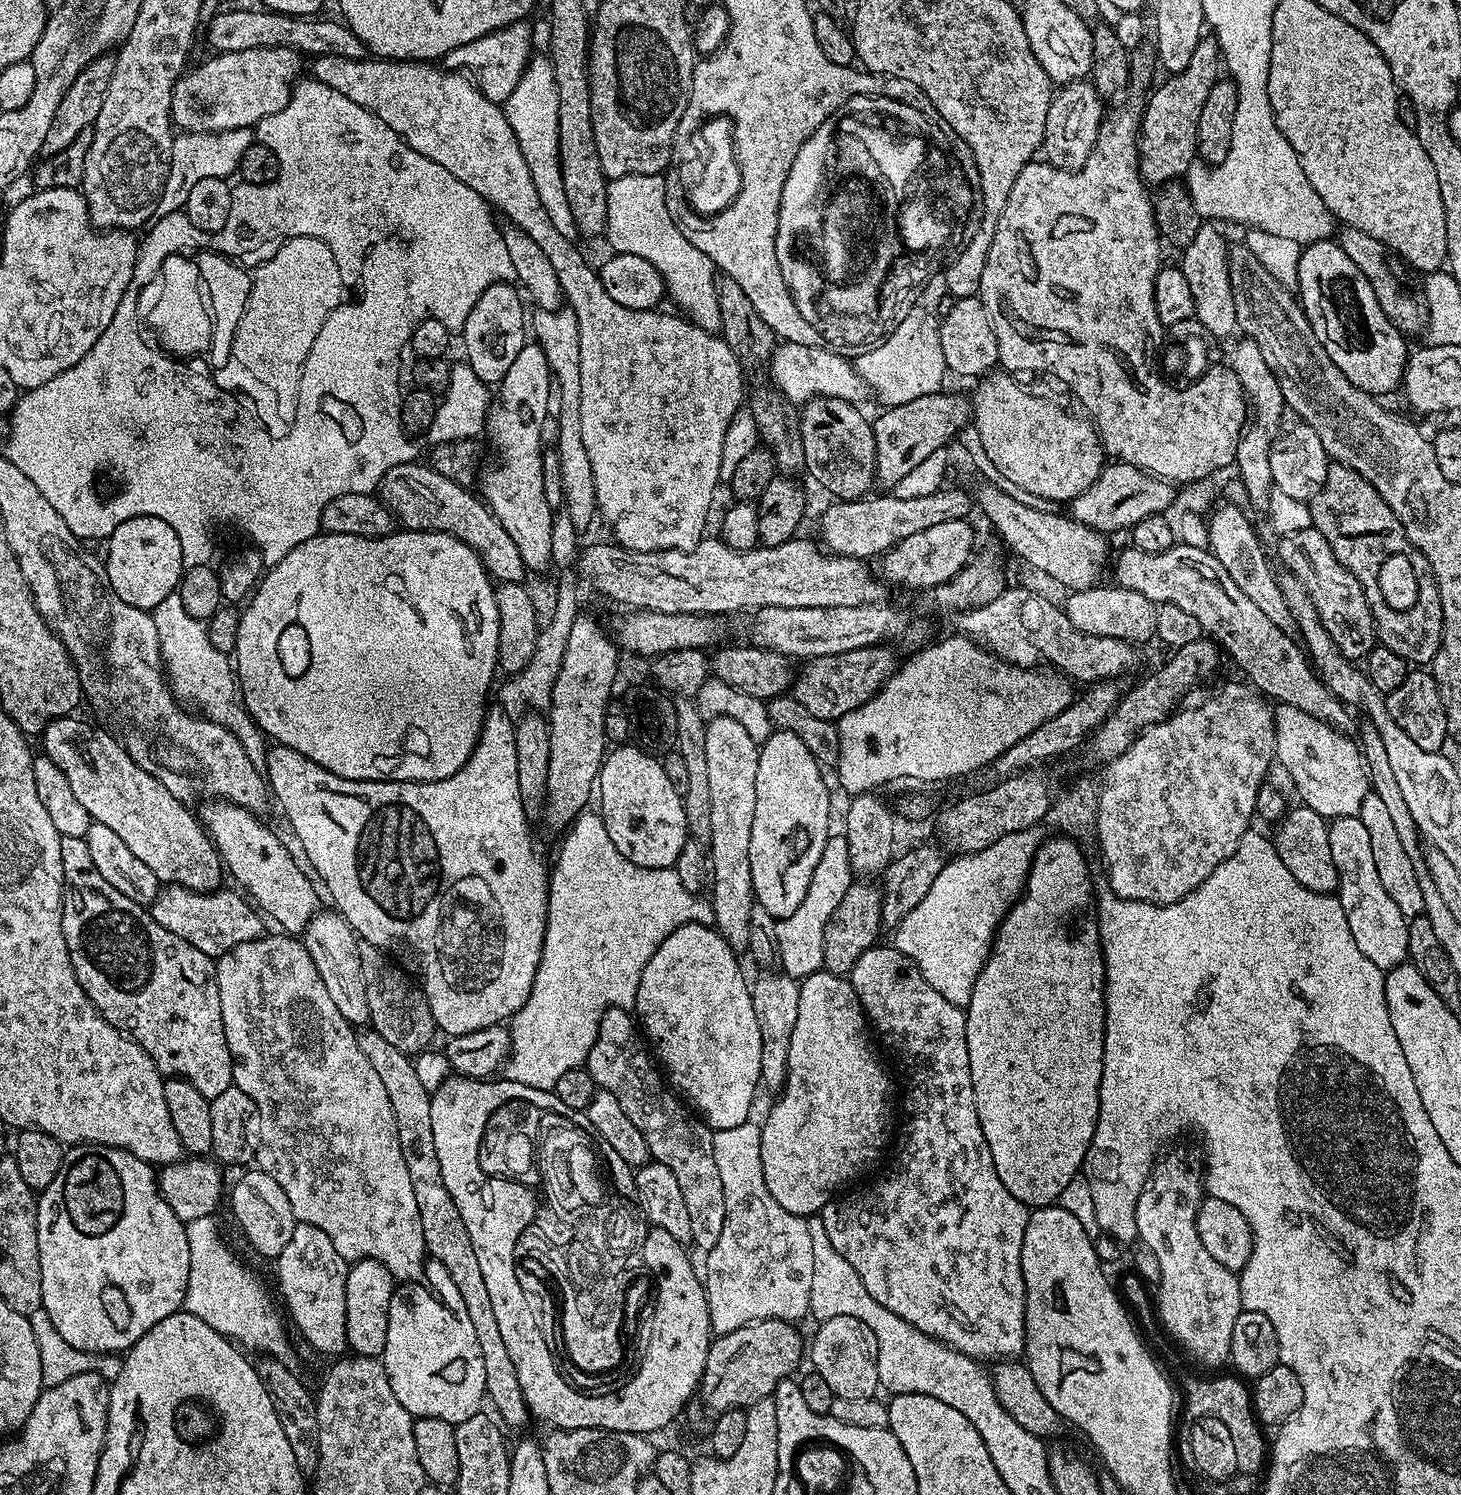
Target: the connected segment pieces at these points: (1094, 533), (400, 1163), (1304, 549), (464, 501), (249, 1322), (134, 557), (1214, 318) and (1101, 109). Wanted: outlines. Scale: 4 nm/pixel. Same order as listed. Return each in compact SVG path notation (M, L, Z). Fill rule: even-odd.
M980 482L974 489L974 500L978 505L978 512L980 510L996 527L996 534L1010 549L1011 555L1013 552L1014 555L1021 556L1030 567L1057 580L1064 590L1077 592L1097 587L1101 583L1100 575L1108 560L1109 537L1105 533L1086 527L1068 514L1032 510L1004 494L998 486L987 482Z
M265 934L256 940L234 945L227 954L216 960L216 981L218 994L222 1002L222 1022L226 1042L232 1055L232 1083L241 1088L258 1106L260 1115L260 1148L256 1152L255 1163L259 1171L270 1174L282 1190L286 1190L286 1198L290 1198L290 1210L294 1210L297 1221L310 1226L318 1226L330 1242L334 1242L334 1250L342 1254L349 1262L364 1259L376 1259L388 1268L396 1282L416 1282L424 1275L426 1249L422 1238L422 1218L418 1210L418 1202L414 1198L414 1186L410 1186L410 1173L406 1170L406 1158L402 1158L402 1146L398 1142L398 1126L394 1122L394 1110L390 1110L390 1098L386 1095L386 1086L378 1079L374 1066L370 1066L370 1058L362 1054L362 1046L356 1041L357 1029L342 1018L338 1006L334 1006L314 960L306 950L303 939L292 934L271 936Z
M1317 528L1289 532L1280 544L1280 560L1288 564L1287 571L1304 583L1308 597L1312 599L1320 621L1333 639L1334 646L1348 661L1360 662L1377 647L1376 619L1372 617L1370 606L1366 602L1364 587L1338 562L1334 550L1330 550L1330 542L1322 538Z
M413 462L390 466L382 478L378 489L379 499L388 507L397 521L400 520L410 532L441 532L450 534L466 546L473 548L480 555L488 570L488 575L497 581L523 581L526 565L514 538L502 526L498 517L492 515L491 508L471 487L454 482L427 463Z
M215 1215L194 1218L187 1221L188 1241L190 1242L190 1278L184 1295L184 1308L190 1314L202 1318L206 1326L218 1330L225 1338L235 1342L241 1349L253 1348L256 1354L267 1354L273 1358L287 1357L288 1332L284 1329L285 1317L276 1313L264 1284L232 1253L230 1245L224 1241L220 1228L216 1225Z
M149 516L130 518L108 537L106 547L108 556L104 560L104 568L108 572L110 586L114 586L122 602L151 610L158 606L158 602L162 602L162 598L173 595L179 589L180 578L185 570L182 542L178 542L178 534L174 534L174 526L170 526L170 522Z
M1201 223L1198 234L1189 245L1183 248L1182 256L1184 261L1179 261L1178 267L1184 272L1186 282L1190 282L1190 294L1194 298L1194 306L1196 307L1194 316L1202 327L1208 331L1209 337L1228 336L1231 332L1237 331L1236 311L1234 310L1234 294L1230 290L1230 278L1228 277L1228 249L1229 241L1224 241L1224 236L1211 223Z
M1083 79L1063 85L1053 95L1050 110L1046 114L1046 130L1042 145L1043 159L1056 168L1069 170L1081 168L1086 158L1090 158L1092 148L1096 145L1100 124L1105 115L1105 103L1096 92L1093 83Z

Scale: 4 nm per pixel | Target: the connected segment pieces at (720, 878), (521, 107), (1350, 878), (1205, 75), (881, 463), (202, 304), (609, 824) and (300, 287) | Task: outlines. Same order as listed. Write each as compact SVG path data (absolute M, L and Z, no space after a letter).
M729 716L711 717L706 728L706 759L713 835L710 845L710 899L716 919L714 928L733 950L744 950L750 938L750 910L754 903L750 878L750 826L754 826L754 778L758 778L760 769L758 741L746 734L742 722L736 722Z
M536 54L529 59L518 86L514 86L514 94L510 94L502 107L510 122L510 130L514 130L514 138L522 150L522 158L526 158L526 166L530 166L530 178L534 178L534 187L538 190L538 198L542 198L542 206L546 206L546 214L550 214L550 222L554 222L558 234L566 234L566 238L575 241L578 233L574 213L566 200L566 186L562 184L558 154L559 101L551 60L547 55Z
M1337 815L1336 821L1332 820L1328 825L1330 851L1333 854L1334 866L1337 867L1337 874L1340 876L1338 895L1340 905L1350 922L1350 934L1354 934L1354 942L1358 942L1358 950L1374 962L1381 970L1396 968L1399 964L1408 960L1408 921L1398 910L1390 894L1382 886L1378 879L1378 866L1374 866L1374 850L1370 850L1370 833L1366 826L1362 826L1359 816Z
M1208 34L1200 39L1194 55L1190 57L1190 66L1183 72L1173 73L1160 88L1153 89L1150 100L1145 103L1144 115L1141 117L1140 172L1147 183L1160 186L1168 181L1183 177L1192 163L1197 159L1197 130L1203 106L1212 90L1212 86L1220 79L1222 72L1222 57L1215 36Z
M939 392L934 395L923 395L922 398L914 398L914 402L902 402L901 404L894 404L883 409L884 413L880 417L875 417L872 420L872 429L874 430L874 438L876 439L876 484L879 487L884 487L881 489L892 490L898 482L905 478L906 474L910 473L914 467L921 465L923 461L932 454L934 450L944 448L947 445L947 441L950 441L958 434L958 432L965 428L971 419L971 401L966 397L962 397L958 394L946 394L947 392Z
M183 254L167 256L158 266L157 282L145 284L137 299L138 312L156 332L167 354L180 360L207 353L213 338L212 313L203 288L198 263Z
M632 742L613 747L600 766L598 800L599 796L598 815L604 820L606 834L610 834L610 842L614 842L618 854L643 868L671 868L675 865L684 844L690 840L683 810L684 798L678 794L678 790L674 790L670 778L666 778L663 763L653 753L644 751Z
M296 240L294 246L286 247L284 251L269 255L259 262L261 264L256 272L251 273L252 288L245 312L238 322L237 333L234 334L231 360L226 371L217 371L214 379L222 390L239 394L245 401L252 400L251 407L260 408L258 419L264 429L279 438L290 435L296 426L300 379L310 346L314 346L314 338L318 338L326 318L345 299L346 289L332 256L329 256L326 248L318 246L316 240Z

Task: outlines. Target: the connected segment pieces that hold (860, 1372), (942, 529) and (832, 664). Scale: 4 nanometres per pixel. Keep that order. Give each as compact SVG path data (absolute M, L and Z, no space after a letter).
M839 1316L829 1320L819 1321L816 1333L810 1336L811 1367L818 1374L822 1374L826 1386L830 1386L833 1396L838 1398L870 1398L881 1391L878 1378L878 1338L874 1338L874 1330L866 1326L866 1322L858 1322L858 1318Z
M967 519L946 521L939 523L938 526L927 527L919 534L910 534L910 538L898 542L883 553L879 561L881 562L879 575L889 585L901 584L904 588L921 588L921 590L934 588L937 584L945 584L948 580L954 579L968 566L978 544L976 532L968 524L970 523Z
M888 646L863 648L862 650L850 650L846 654L837 656L818 656L807 661L804 669L797 671L794 683L790 689L790 695L814 718L839 722L843 716L858 710L874 694L878 694L880 687L897 671L898 659Z

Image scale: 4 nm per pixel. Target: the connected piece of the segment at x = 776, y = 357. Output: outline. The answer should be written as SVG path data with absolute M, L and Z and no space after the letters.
M781 343L772 354L771 383L779 388L793 406L803 406L815 396L829 396L849 400L859 405L860 400L869 399L870 389L864 385L864 379L856 373L855 363L849 357L840 356L838 352L822 350L818 345L794 345Z

